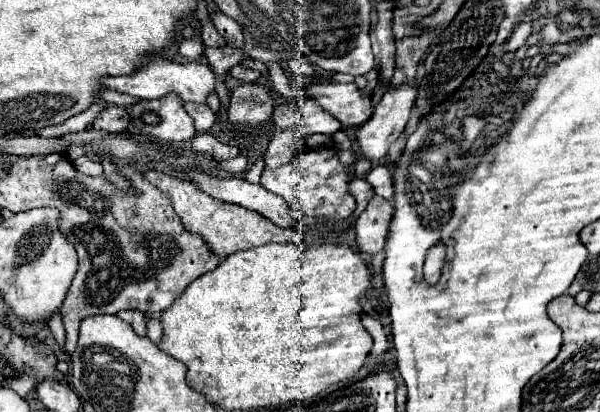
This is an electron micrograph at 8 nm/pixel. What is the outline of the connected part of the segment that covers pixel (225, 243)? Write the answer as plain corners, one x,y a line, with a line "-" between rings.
157,170
143,172
143,176
155,188
159,188
161,192
165,192
171,198
171,206
173,206
175,214
179,216
183,228
189,230
191,234
199,234
205,240
205,244
209,246
209,250
213,254
217,254
219,258
225,258
225,256
229,256
233,252
239,252
239,250
263,246
263,244
269,244
269,242
295,242
295,244
303,242
301,230
279,228
269,218
265,218
265,216
261,216
253,210
247,210
239,204
229,204
229,202
215,200
207,192
203,192
195,182
191,182
187,178
171,176
171,174
157,172

